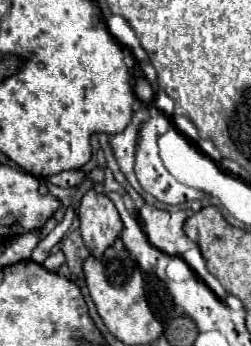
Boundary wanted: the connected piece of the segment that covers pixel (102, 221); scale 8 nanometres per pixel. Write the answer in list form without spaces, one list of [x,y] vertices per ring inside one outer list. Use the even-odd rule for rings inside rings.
[[[88,190],[86,196],[82,198],[78,218],[82,240],[90,254],[96,258],[100,258],[104,250],[112,246],[116,238],[120,238],[122,220],[116,206],[106,194]]]

